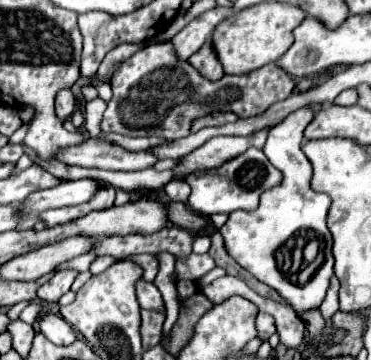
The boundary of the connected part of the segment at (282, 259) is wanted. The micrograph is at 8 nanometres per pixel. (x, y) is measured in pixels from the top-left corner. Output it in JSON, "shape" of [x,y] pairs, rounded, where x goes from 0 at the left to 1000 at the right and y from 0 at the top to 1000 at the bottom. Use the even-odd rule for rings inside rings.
{"shape":[[[814,297],[728,358],[712,425],[728,453],[765,481],[765,503],[755,519],[706,536],[695,581],[625,586],[615,614],[593,636],[615,708],[695,781],[744,803],[803,869],[863,853],[889,769],[900,764],[900,714],[889,697],[895,653],[879,625],[895,553],[884,553],[884,542],[841,531],[841,458],[809,414],[819,392],[819,353],[841,331],[846,314],[836,308],[836,297]],[[760,686],[765,703],[749,703]]]}

